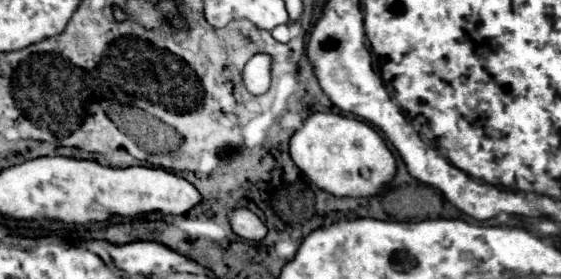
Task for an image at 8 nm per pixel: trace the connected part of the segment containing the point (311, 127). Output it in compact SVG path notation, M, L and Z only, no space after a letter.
M311 113L289 141L295 165L323 191L335 197L375 195L395 175L395 157L367 123L337 113Z

